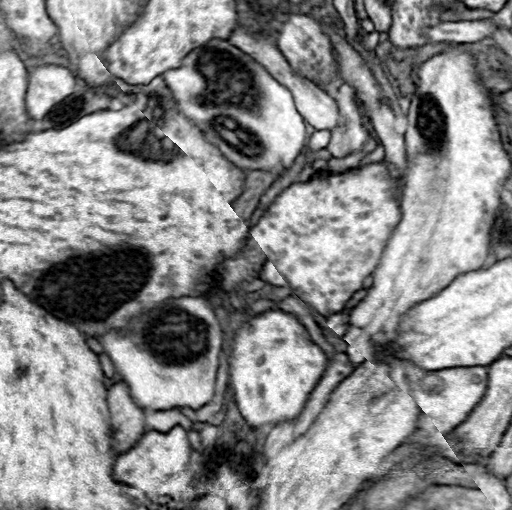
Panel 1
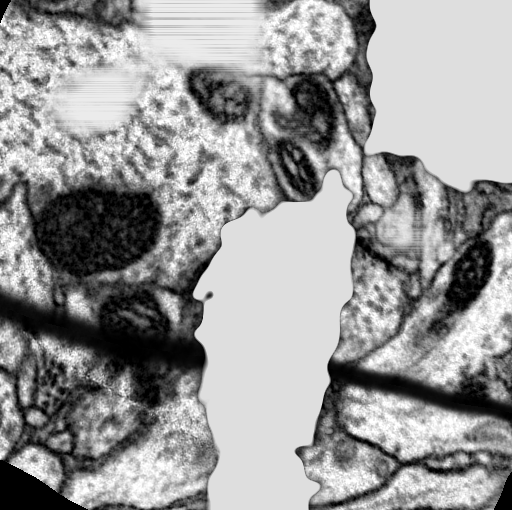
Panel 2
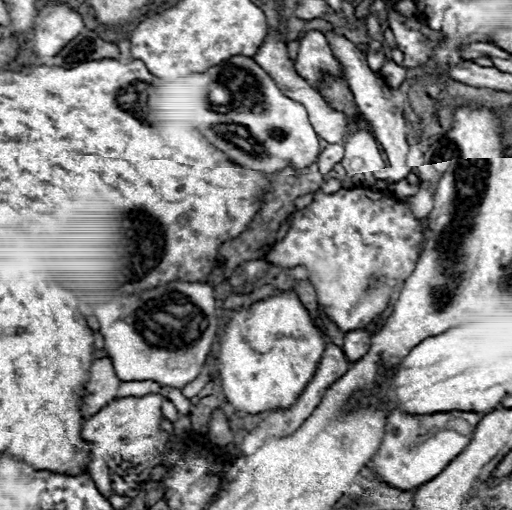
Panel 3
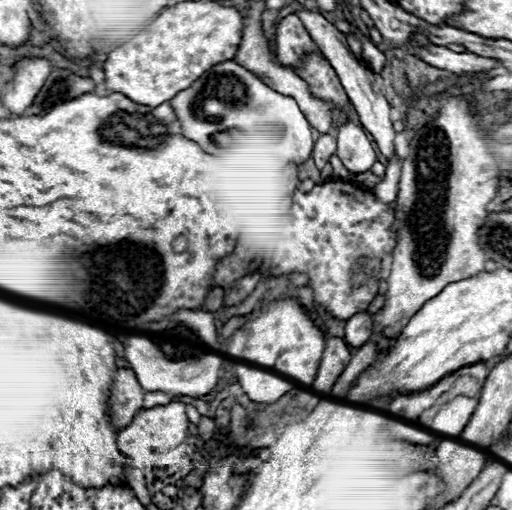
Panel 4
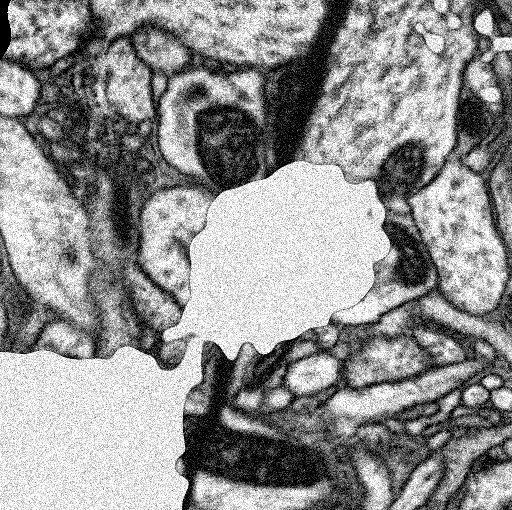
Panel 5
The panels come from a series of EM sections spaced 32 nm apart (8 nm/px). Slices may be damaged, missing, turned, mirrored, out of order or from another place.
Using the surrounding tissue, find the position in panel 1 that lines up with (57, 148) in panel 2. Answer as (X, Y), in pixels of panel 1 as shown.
(16, 242)

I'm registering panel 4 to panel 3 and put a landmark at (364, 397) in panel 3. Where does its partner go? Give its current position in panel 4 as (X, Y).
(369, 384)

